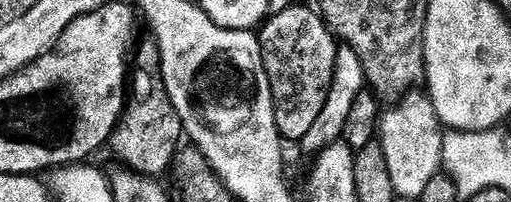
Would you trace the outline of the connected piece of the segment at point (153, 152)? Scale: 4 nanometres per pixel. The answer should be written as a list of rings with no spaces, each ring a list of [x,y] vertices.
[[[159,53],[158,55],[147,55],[147,61],[145,61],[145,87],[139,89],[139,93],[137,91],[125,91],[123,116],[120,117],[119,124],[115,127],[115,132],[111,134],[109,149],[112,149],[123,160],[122,164],[124,166],[130,167],[132,170],[141,171],[147,177],[158,178],[162,169],[163,172],[170,170],[172,161],[181,145],[179,140],[182,142],[184,137],[183,124],[169,99],[167,88],[165,87],[161,55]]]

